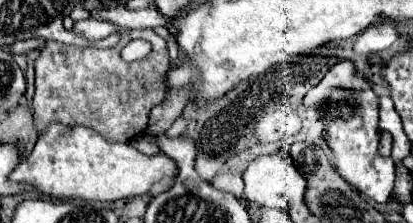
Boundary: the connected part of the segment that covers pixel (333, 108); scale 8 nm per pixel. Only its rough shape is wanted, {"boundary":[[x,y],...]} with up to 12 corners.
{"boundary":[[333,65],[305,105],[321,113],[337,173],[387,203],[395,163],[379,157],[379,97]]}

